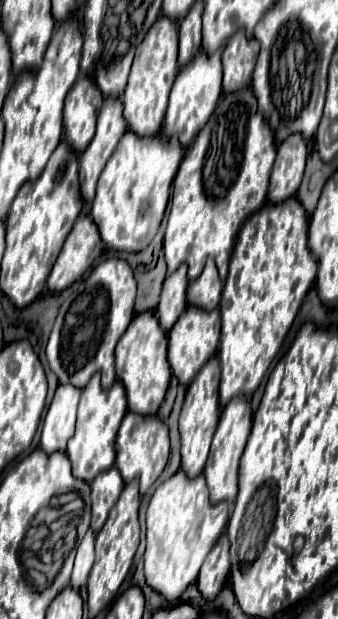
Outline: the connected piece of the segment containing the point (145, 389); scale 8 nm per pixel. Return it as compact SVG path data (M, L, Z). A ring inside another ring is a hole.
M136 313L126 333L116 345L116 377L124 383L128 395L128 409L142 415L154 415L164 399L170 383L170 365L166 359L168 335L160 327L154 313Z

